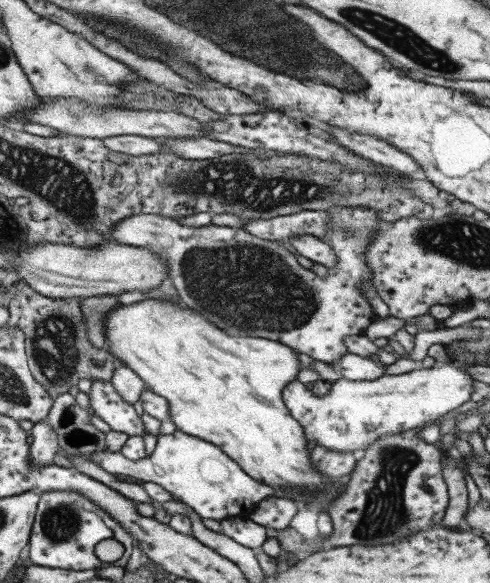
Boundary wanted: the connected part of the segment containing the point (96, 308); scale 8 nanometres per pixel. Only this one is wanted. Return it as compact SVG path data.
M97 295L97 297L87 297L81 301L81 311L87 323L87 335L91 345L97 349L103 349L107 343L105 319L109 311L119 307L117 297L119 295Z

